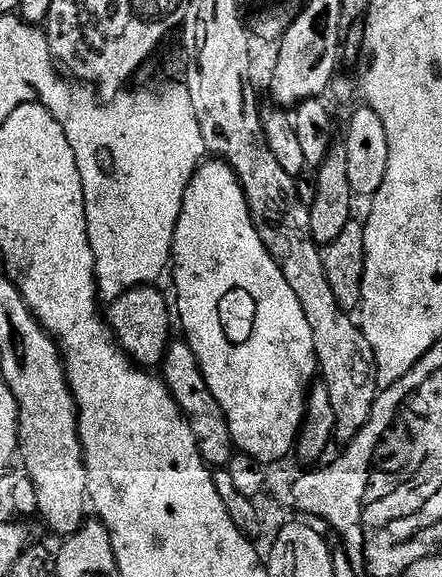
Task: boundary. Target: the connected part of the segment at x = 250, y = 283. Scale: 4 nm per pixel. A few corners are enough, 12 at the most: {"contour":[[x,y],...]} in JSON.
{"contour":[[208,160],[169,265],[236,450],[292,456],[313,327]]}

